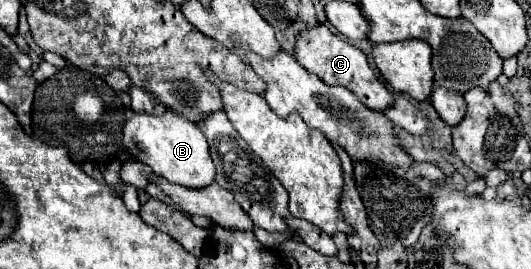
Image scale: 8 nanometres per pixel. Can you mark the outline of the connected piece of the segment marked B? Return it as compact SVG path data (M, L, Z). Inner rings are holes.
M176 110L156 114L156 112L132 112L122 130L122 146L130 154L130 158L150 166L154 174L164 176L174 184L182 184L188 188L202 188L212 184L214 180L214 162L210 158L208 142L200 128L186 120Z

